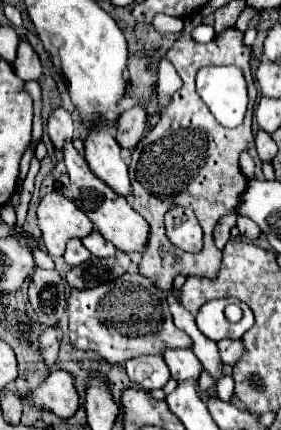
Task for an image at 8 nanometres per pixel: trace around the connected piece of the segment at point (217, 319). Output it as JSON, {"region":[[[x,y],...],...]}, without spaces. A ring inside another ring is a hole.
{"region":[[[218,298],[218,300],[206,302],[200,308],[200,312],[196,314],[196,324],[198,324],[198,330],[214,342],[218,342],[222,338],[234,338],[236,340],[236,338],[242,338],[242,334],[252,328],[254,316],[252,316],[252,310],[244,302],[240,302],[236,298]],[[228,304],[238,304],[244,310],[244,318],[238,324],[232,324],[226,320],[224,308]]]}

